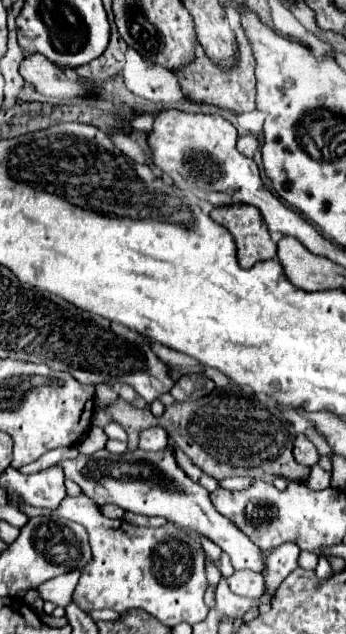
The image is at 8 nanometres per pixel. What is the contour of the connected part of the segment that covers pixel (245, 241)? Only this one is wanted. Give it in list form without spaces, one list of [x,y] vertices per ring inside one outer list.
[[[242,202],[218,206],[210,212],[210,216],[234,236],[238,264],[242,268],[250,268],[260,260],[270,260],[276,256],[276,242],[272,240],[260,210],[254,206]]]

